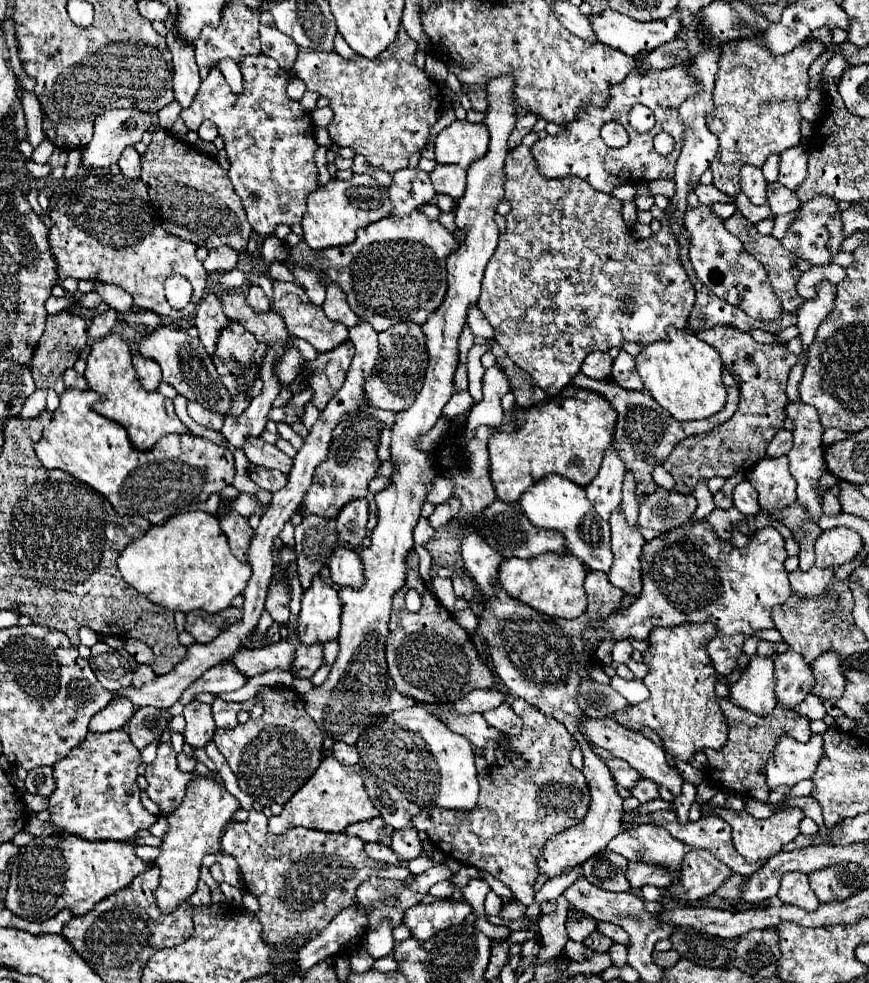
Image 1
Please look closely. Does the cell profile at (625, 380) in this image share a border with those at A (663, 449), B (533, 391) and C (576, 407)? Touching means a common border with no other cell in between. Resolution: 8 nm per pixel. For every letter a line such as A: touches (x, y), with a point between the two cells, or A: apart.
A: touches (624, 388)
B: apart
C: apart

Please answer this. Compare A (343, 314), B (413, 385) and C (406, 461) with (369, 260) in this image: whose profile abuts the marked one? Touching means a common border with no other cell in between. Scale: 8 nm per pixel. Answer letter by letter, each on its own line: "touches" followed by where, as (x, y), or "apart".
A: touches (345, 299)
B: touches (398, 323)
C: touches (447, 279)

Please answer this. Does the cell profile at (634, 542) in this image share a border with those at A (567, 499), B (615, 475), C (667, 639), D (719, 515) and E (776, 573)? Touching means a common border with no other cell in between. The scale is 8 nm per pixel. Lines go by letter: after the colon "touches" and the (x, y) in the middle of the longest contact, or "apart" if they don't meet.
A: touches (610, 547)
B: touches (611, 513)
C: apart
D: apart
E: touches (640, 569)

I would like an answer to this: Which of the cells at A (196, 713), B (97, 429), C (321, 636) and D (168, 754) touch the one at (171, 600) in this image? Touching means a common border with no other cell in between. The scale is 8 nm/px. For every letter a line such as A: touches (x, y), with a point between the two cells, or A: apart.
A: apart
B: touches (164, 521)
C: apart
D: apart

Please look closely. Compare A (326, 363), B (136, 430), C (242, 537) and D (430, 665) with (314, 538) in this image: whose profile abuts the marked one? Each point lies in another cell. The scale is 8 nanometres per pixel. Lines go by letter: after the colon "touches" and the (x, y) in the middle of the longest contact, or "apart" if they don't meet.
A: apart
B: apart
C: apart
D: apart

